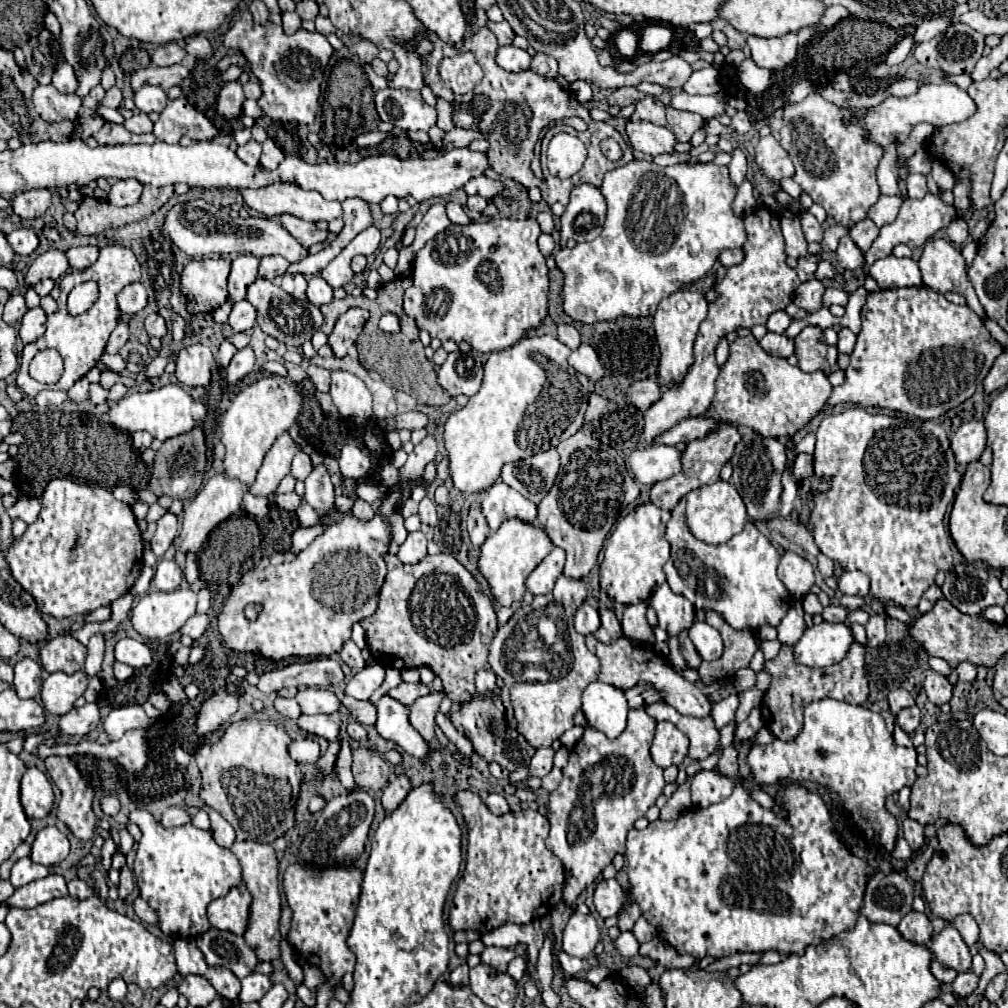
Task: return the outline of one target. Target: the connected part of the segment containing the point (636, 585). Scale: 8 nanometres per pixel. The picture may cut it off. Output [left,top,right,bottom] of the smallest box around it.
[600,503,670,605]

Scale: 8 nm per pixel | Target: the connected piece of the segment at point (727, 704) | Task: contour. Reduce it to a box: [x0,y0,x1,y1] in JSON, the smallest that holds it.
[712,695,738,729]

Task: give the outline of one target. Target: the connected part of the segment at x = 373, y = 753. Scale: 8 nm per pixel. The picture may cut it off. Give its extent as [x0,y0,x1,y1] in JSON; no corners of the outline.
[352,745,390,789]

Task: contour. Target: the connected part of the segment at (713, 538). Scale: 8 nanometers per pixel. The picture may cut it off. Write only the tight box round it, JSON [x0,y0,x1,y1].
[686,481,746,545]

